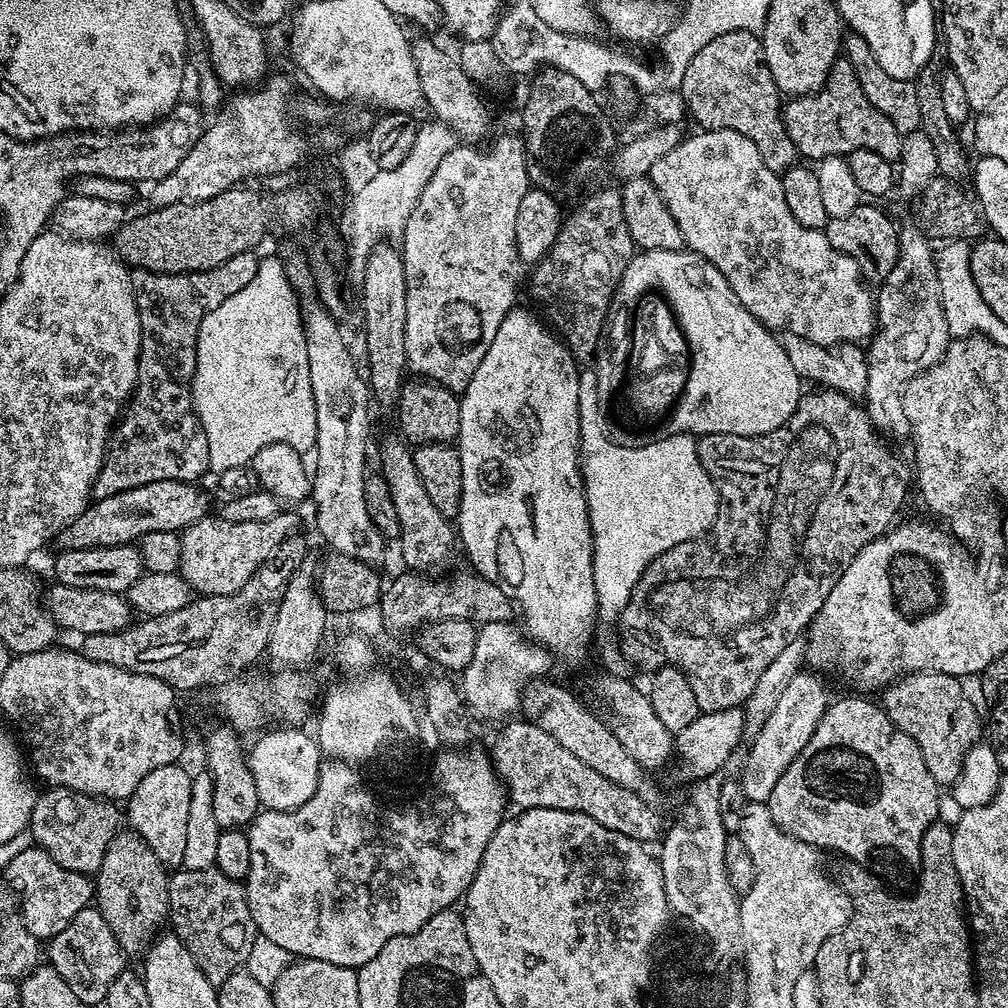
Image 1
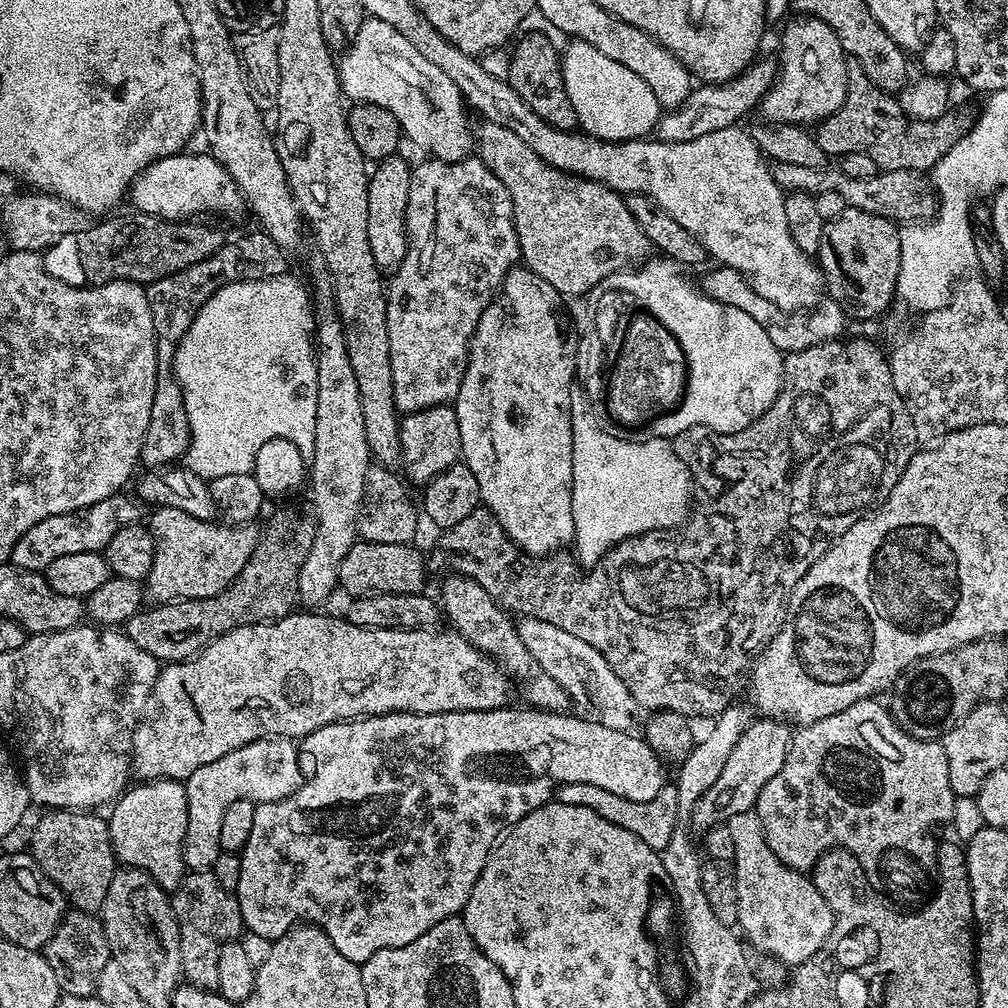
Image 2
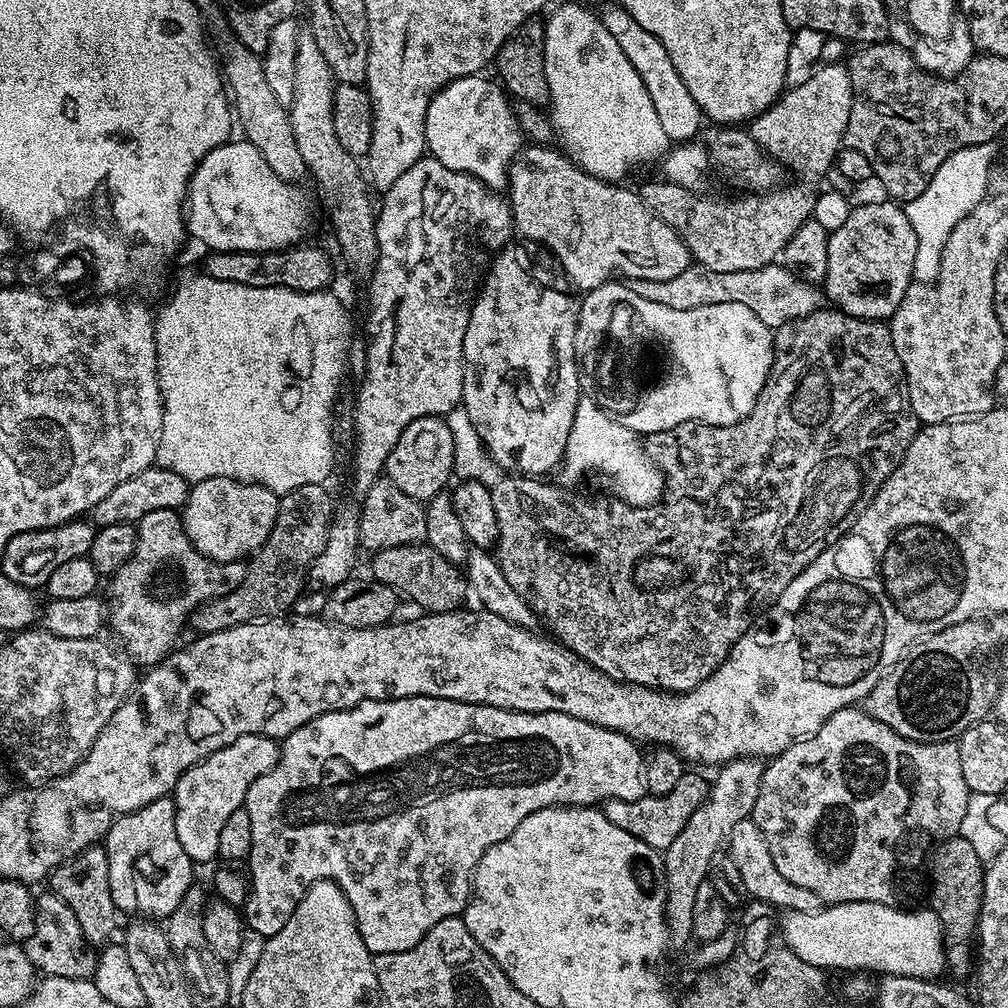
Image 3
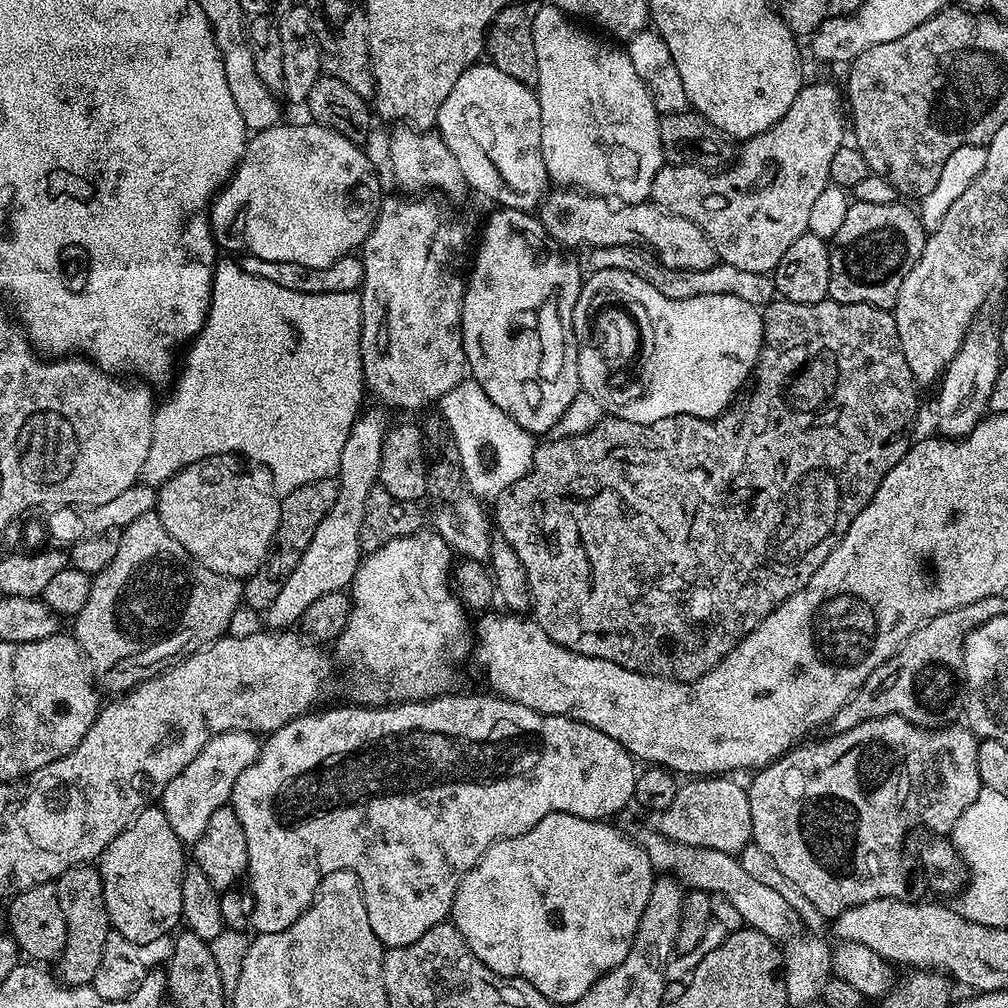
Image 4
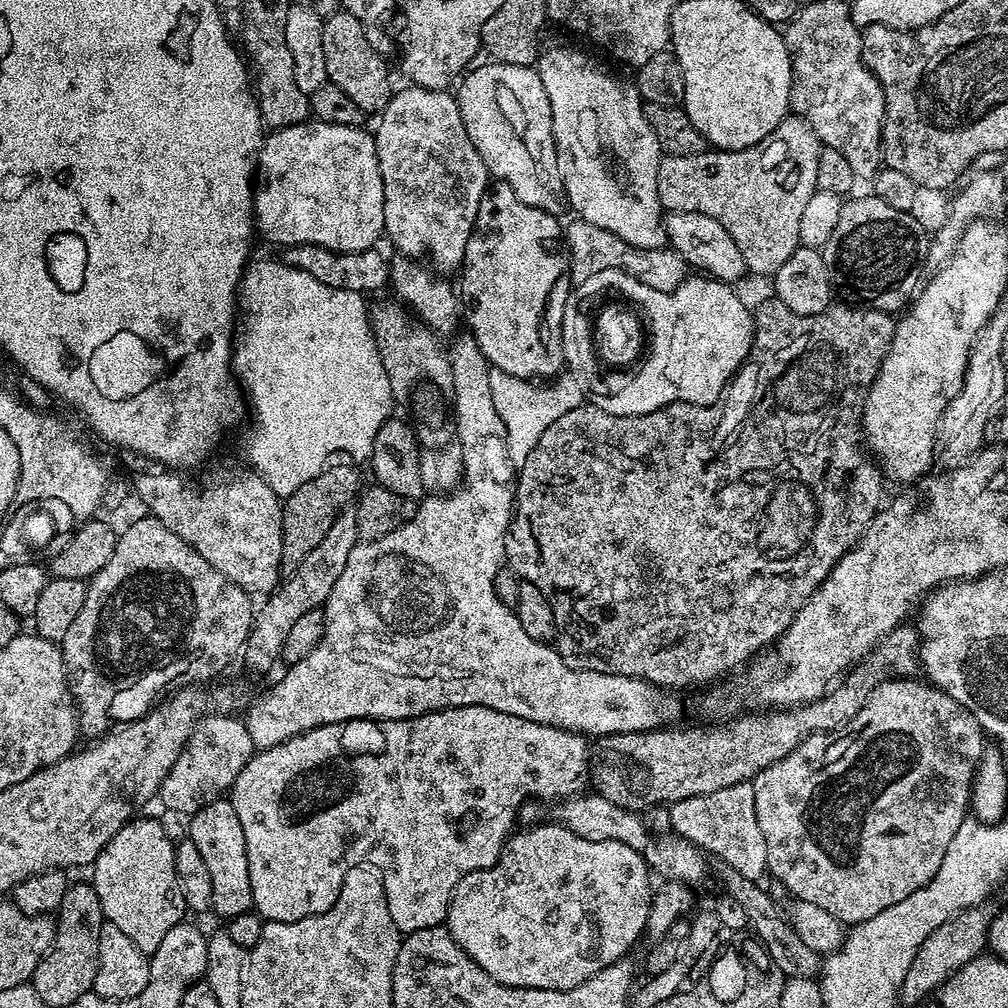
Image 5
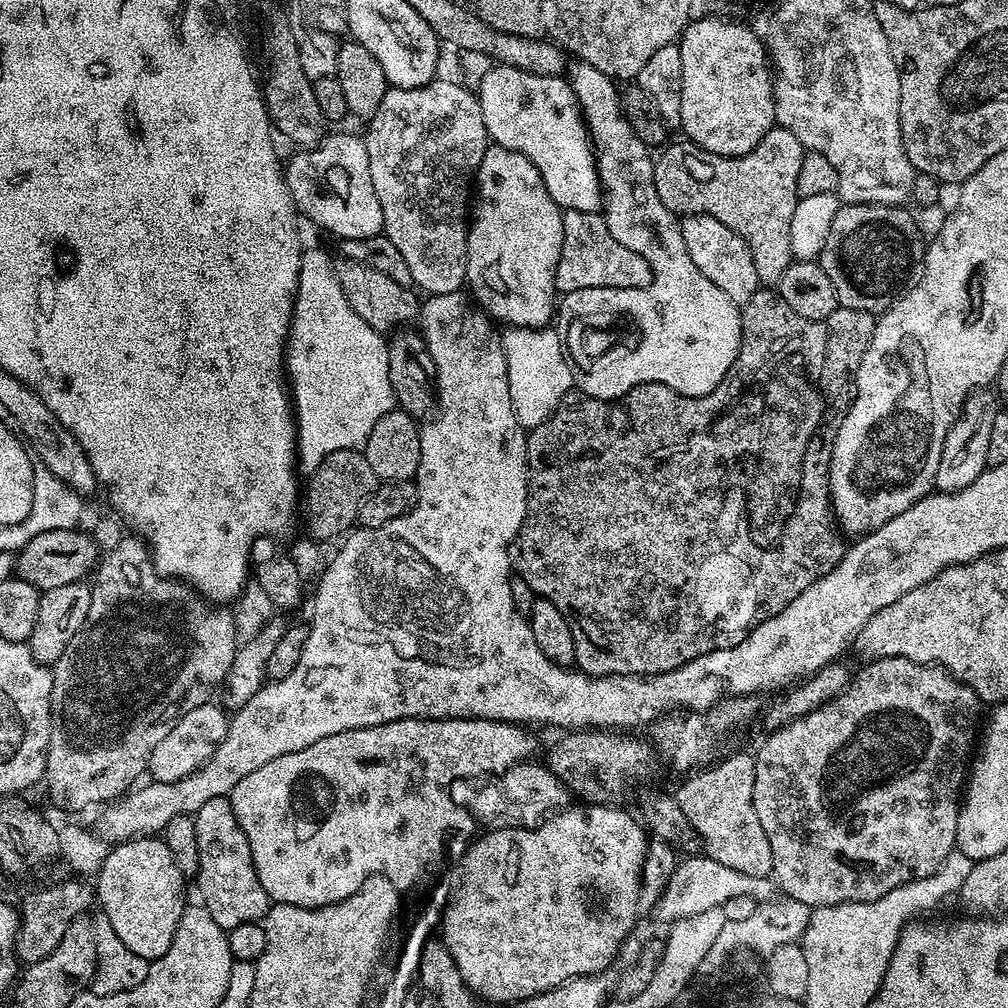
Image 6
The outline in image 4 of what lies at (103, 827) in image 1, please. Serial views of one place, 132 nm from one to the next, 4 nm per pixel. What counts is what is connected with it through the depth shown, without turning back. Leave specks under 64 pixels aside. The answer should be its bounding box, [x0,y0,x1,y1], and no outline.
[54,862,110,988]

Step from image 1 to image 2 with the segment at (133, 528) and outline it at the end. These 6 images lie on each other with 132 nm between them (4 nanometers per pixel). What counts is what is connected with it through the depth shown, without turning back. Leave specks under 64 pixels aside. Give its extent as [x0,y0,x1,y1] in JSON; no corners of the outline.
[10,491,141,573]

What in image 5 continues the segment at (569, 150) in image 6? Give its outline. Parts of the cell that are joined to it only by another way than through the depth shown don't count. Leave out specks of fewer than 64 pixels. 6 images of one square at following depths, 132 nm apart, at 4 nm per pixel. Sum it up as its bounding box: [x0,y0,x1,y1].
[454,63,562,209]

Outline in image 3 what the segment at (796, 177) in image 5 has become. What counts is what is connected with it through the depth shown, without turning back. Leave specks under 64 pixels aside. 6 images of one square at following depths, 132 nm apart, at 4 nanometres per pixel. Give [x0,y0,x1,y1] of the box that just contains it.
[639,62,852,272]

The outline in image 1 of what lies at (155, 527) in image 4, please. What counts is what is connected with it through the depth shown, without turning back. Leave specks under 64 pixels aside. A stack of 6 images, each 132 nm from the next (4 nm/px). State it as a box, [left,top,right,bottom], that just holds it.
[179,510,296,596]

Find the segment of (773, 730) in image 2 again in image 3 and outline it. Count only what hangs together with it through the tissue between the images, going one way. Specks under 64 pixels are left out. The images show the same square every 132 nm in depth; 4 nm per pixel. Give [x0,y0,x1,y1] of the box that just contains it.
[663,758,765,944]

